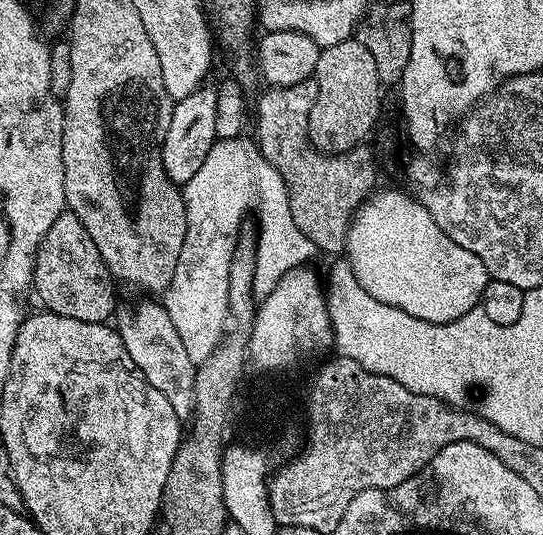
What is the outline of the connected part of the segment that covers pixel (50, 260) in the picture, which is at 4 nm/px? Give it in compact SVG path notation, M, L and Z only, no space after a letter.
M68 211L61 213L55 223L51 223L51 231L39 243L33 268L32 292L42 301L44 308L55 315L63 315L67 319L79 319L83 323L105 323L114 316L118 308L117 289L107 263L103 263L103 255L99 255L99 247L95 247L91 235L87 235L87 227L79 223L79 219Z

